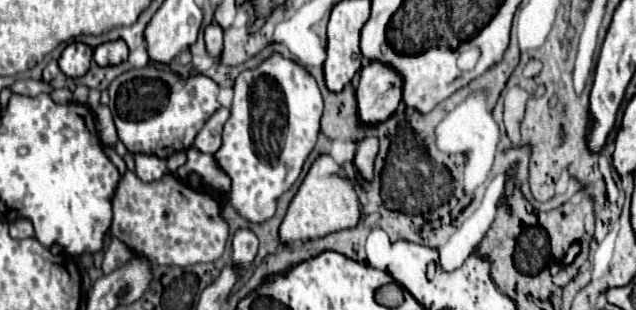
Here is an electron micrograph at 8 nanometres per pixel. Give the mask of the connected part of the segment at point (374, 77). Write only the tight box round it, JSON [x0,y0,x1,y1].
[357,61,403,123]

